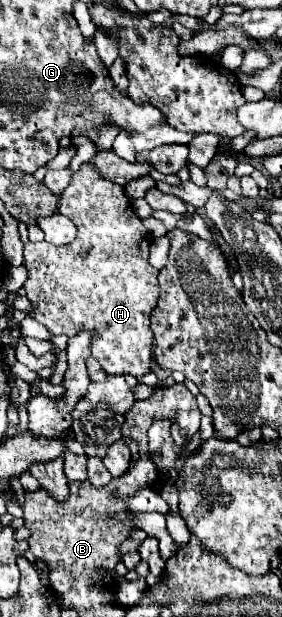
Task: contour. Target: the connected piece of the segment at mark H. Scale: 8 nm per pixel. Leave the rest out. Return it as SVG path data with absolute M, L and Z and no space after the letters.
M82 164L72 176L70 186L62 192L62 204L58 204L58 212L76 224L78 236L66 246L54 246L44 240L24 244L24 266L28 270L24 292L32 304L28 314L44 324L52 334L64 334L72 338L78 332L90 332L90 352L108 374L128 374L136 378L148 374L154 362L150 314L158 302L158 270L148 262L152 242L148 230L132 212L132 204L124 196L124 188L100 176L92 164Z

